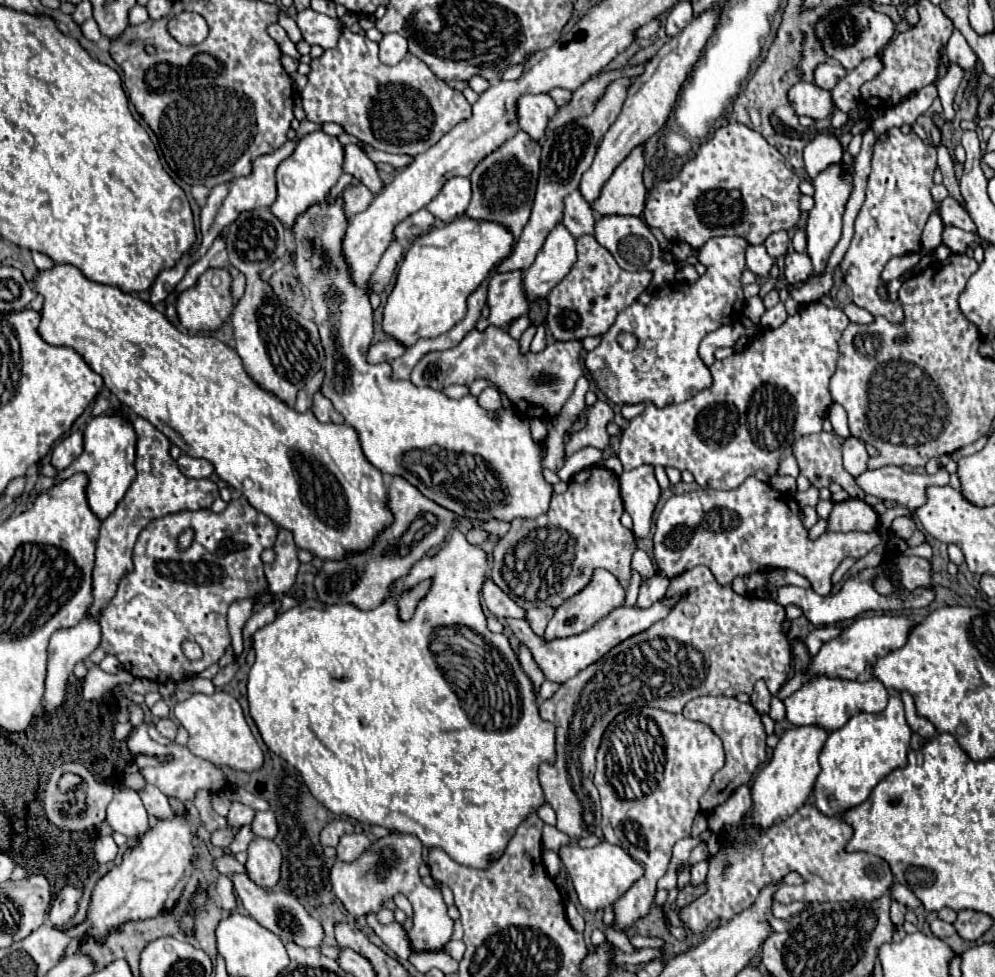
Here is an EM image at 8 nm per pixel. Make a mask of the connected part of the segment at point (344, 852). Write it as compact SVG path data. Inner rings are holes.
M343 834L337 844L337 858L343 862L355 860L361 852L365 852L371 846L371 840L367 834Z

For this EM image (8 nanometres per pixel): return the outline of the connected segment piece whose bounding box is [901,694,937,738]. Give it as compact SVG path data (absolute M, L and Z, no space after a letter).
M901 694L901 700L903 700L903 704L905 704L905 718L907 718L909 728L911 728L915 734L923 736L923 738L933 738L933 736L937 734L937 730L935 730L935 726L933 726L927 718L917 716L913 698L911 698L909 694Z

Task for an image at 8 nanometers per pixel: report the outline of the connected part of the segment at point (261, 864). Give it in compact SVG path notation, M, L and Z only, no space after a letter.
M253 838L247 848L247 872L249 878L261 888L273 888L279 880L281 850L269 838Z

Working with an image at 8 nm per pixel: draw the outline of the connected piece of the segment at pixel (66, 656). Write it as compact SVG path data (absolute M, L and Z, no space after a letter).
M83 616L83 620L77 626L61 628L51 636L49 642L49 660L47 660L47 678L45 678L45 700L43 706L51 714L51 710L57 710L65 700L65 688L69 672L73 672L75 664L85 660L97 646L101 644L101 626L99 616Z

